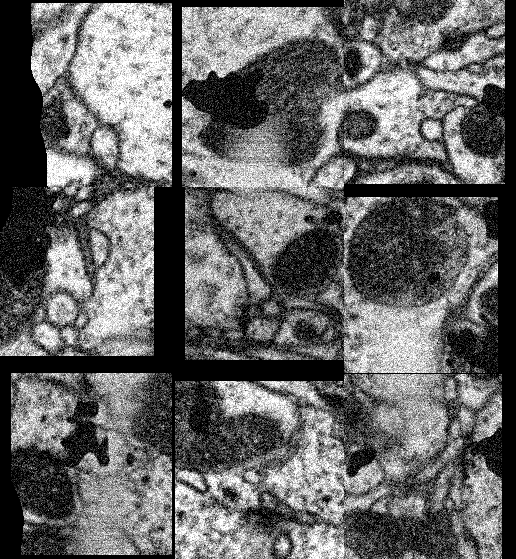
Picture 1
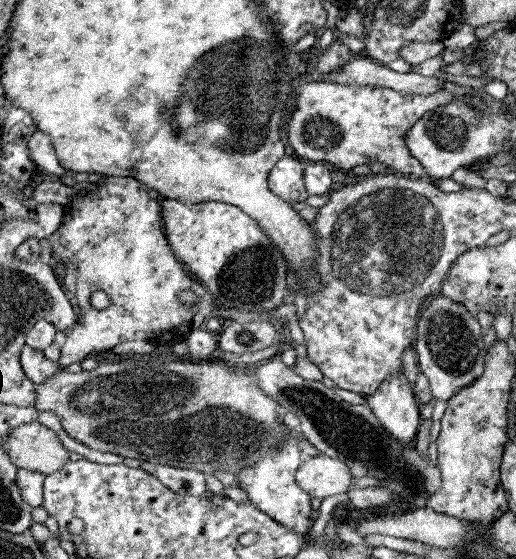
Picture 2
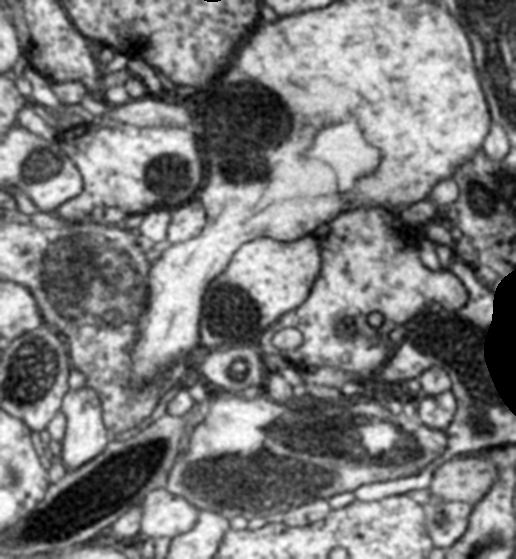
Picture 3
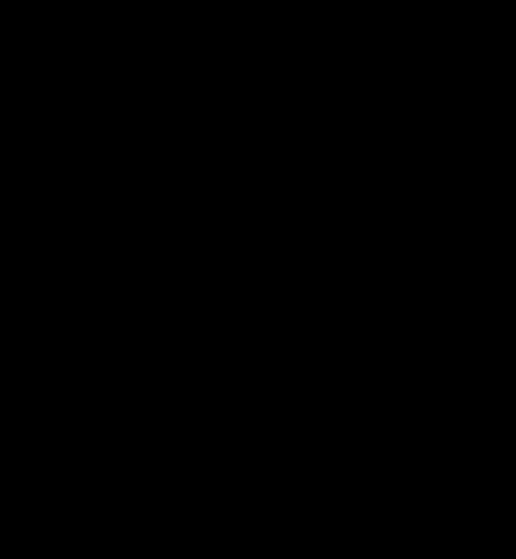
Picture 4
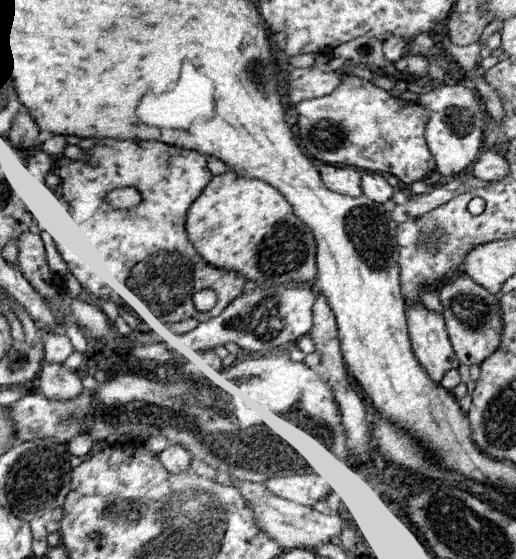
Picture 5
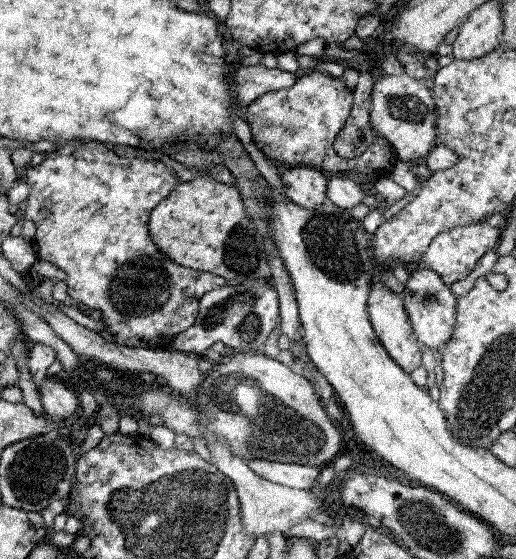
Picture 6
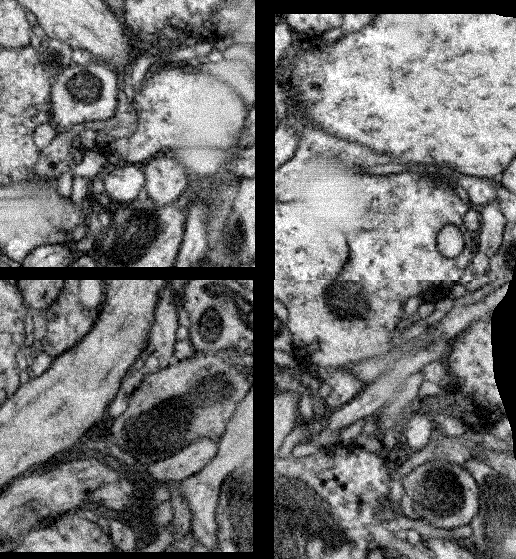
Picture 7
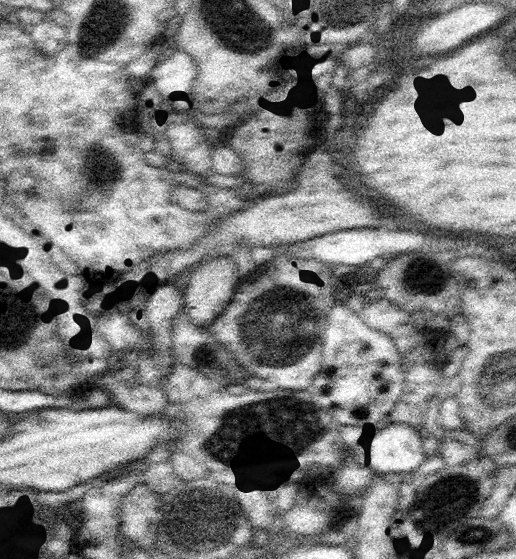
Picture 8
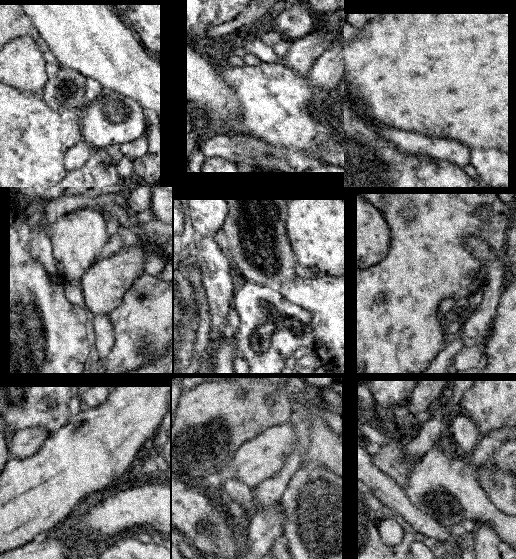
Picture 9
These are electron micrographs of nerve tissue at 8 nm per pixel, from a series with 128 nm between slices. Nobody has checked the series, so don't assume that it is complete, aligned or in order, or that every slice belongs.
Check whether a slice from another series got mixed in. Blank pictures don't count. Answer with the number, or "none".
8

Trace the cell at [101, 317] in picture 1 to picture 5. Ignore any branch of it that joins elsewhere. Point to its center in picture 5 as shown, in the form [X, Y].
[140, 256]

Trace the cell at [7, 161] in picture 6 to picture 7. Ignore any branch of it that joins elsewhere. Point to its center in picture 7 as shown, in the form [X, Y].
[492, 222]

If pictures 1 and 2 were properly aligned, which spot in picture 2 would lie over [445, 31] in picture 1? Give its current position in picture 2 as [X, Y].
[417, 37]

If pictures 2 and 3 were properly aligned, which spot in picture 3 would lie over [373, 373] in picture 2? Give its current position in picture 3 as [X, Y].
[107, 414]

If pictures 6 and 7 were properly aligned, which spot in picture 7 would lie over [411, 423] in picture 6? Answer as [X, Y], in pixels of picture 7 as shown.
[46, 409]

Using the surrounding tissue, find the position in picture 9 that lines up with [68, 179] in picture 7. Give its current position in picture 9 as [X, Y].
[118, 197]

